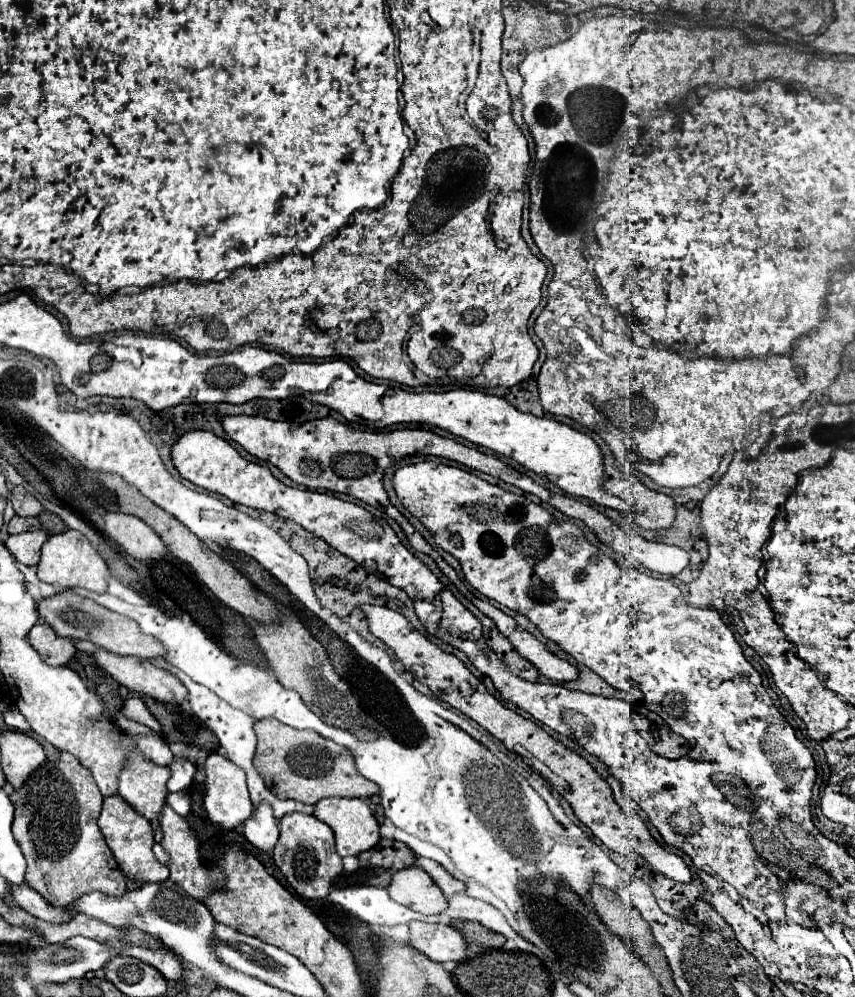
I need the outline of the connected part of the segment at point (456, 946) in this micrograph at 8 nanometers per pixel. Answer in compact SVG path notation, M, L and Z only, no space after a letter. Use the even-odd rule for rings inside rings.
M410 922L410 944L434 962L464 962L468 958L468 944L464 934L448 924Z

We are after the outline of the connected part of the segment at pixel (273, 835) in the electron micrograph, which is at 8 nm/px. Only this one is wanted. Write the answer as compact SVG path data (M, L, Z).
M260 802L254 806L252 816L242 824L246 840L262 852L272 852L278 842L278 824L272 814L272 806L268 802Z

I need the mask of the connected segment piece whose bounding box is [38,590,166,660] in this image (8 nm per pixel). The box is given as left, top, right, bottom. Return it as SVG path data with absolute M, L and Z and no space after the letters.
M70 590L42 600L42 604L38 604L38 612L46 620L46 624L52 626L60 636L68 636L74 640L90 640L108 652L114 652L120 656L134 656L140 660L158 660L166 656L166 648L162 646L162 642L150 634L144 634L134 620L122 614L116 614L96 604L94 600L82 598Z

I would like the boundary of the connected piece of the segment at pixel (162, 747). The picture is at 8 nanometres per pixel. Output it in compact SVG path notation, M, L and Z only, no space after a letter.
M130 736L136 746L140 748L140 752L144 752L144 756L160 766L168 766L172 762L172 752L168 748L168 744L162 738L154 738L154 736Z

